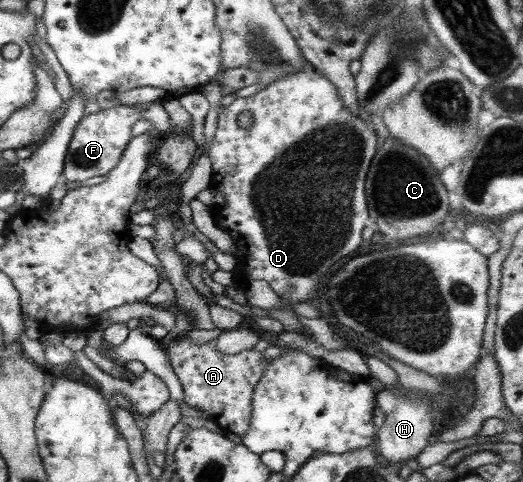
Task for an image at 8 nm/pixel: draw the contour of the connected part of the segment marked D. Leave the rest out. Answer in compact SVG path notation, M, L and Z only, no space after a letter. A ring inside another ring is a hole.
M304 68L294 74L289 74L284 78L273 80L268 87L248 96L248 98L237 98L224 109L220 110L218 116L218 128L214 138L209 144L208 157L212 166L212 182L210 188L222 192L225 201L216 209L210 209L213 215L213 222L225 234L229 235L235 244L235 249L231 255L236 258L238 265L235 266L236 283L242 286L240 280L266 280L272 290L285 302L292 304L296 302L310 302L316 296L318 284L332 274L331 268L340 265L338 260L344 256L350 256L362 242L360 234L364 230L364 224L368 224L368 206L366 206L366 196L364 196L364 178L366 178L372 158L376 155L376 133L362 122L359 116L352 115L346 111L336 87L320 72L314 68ZM242 112L250 112L254 119L254 124L249 128L240 128L237 124L237 117Z

